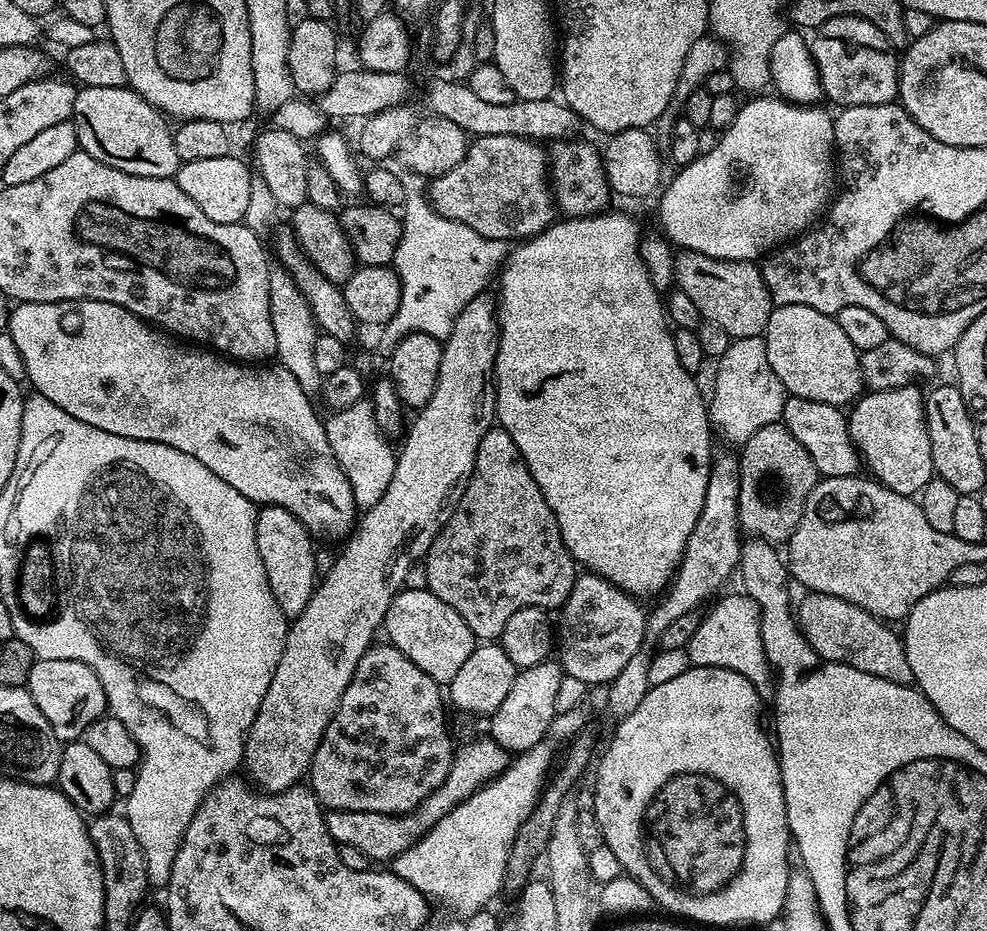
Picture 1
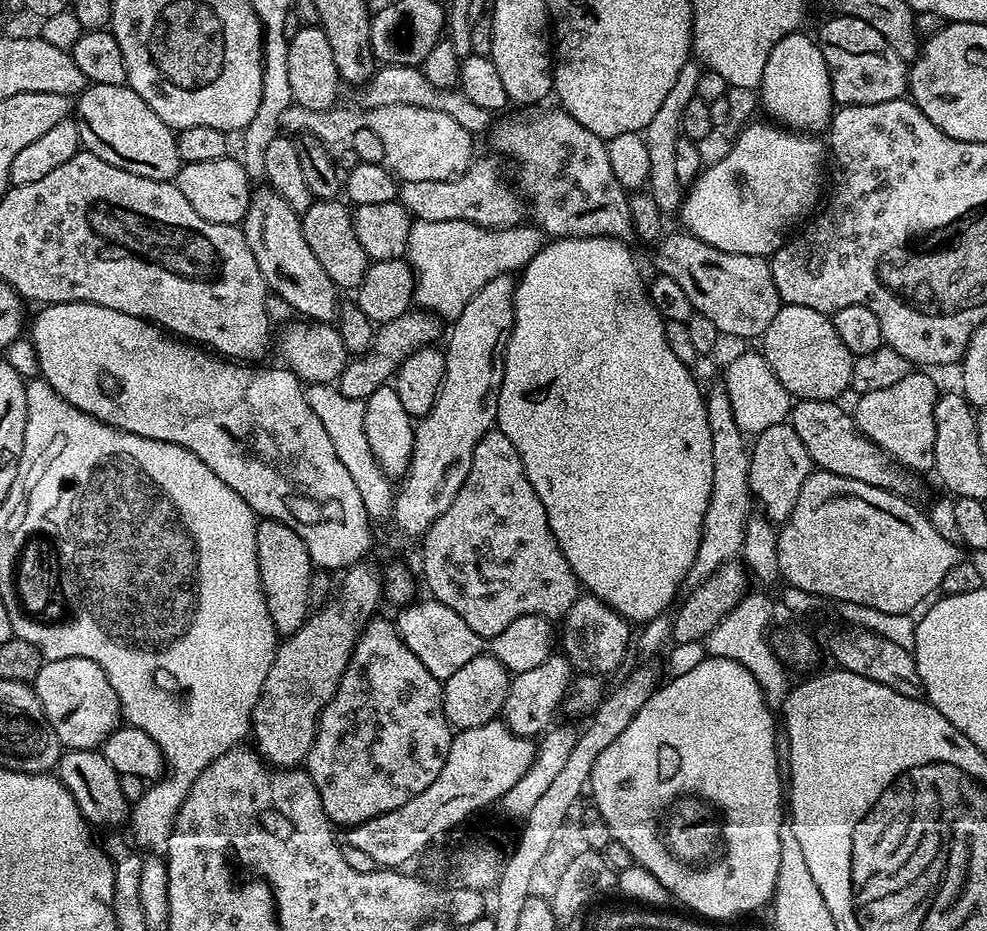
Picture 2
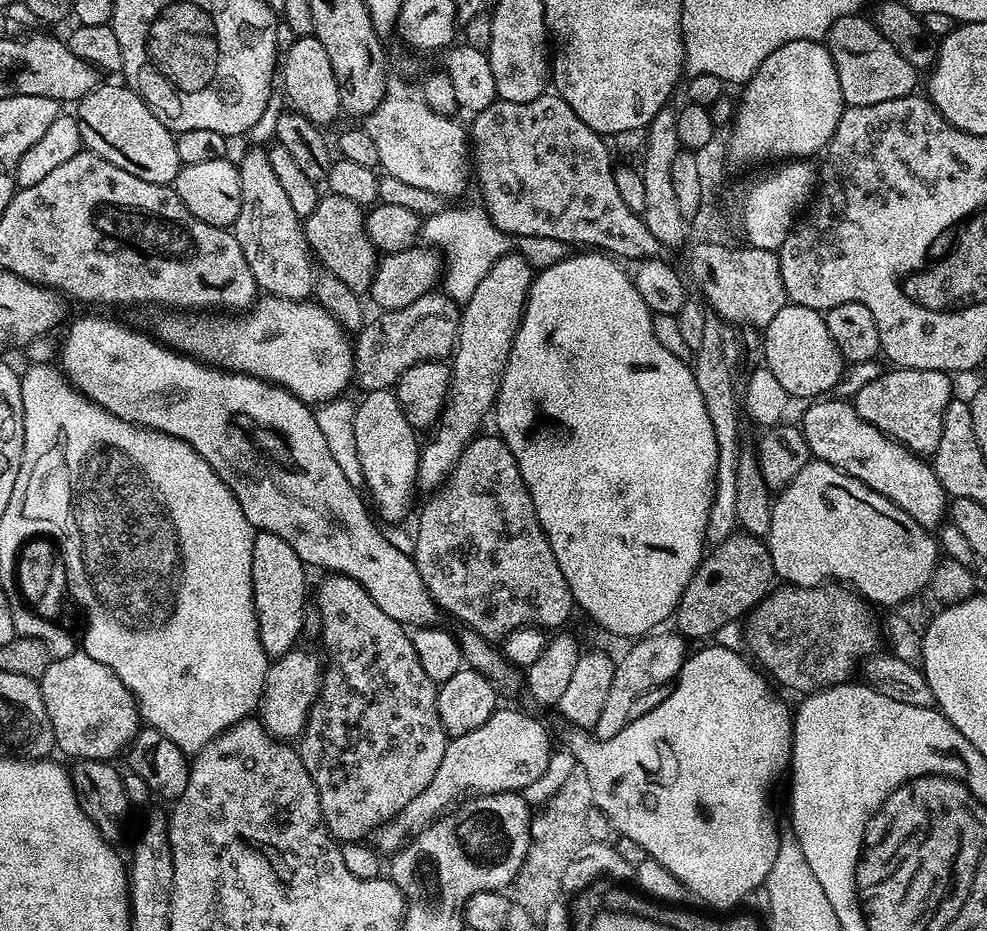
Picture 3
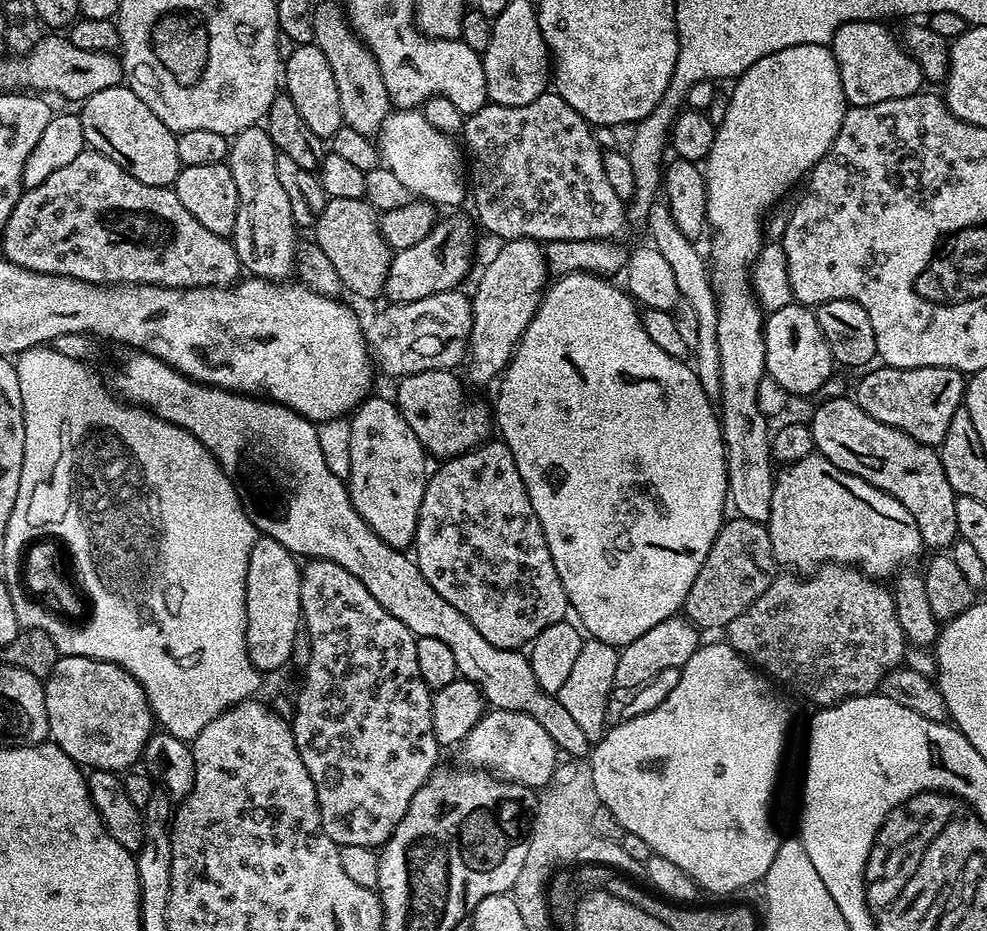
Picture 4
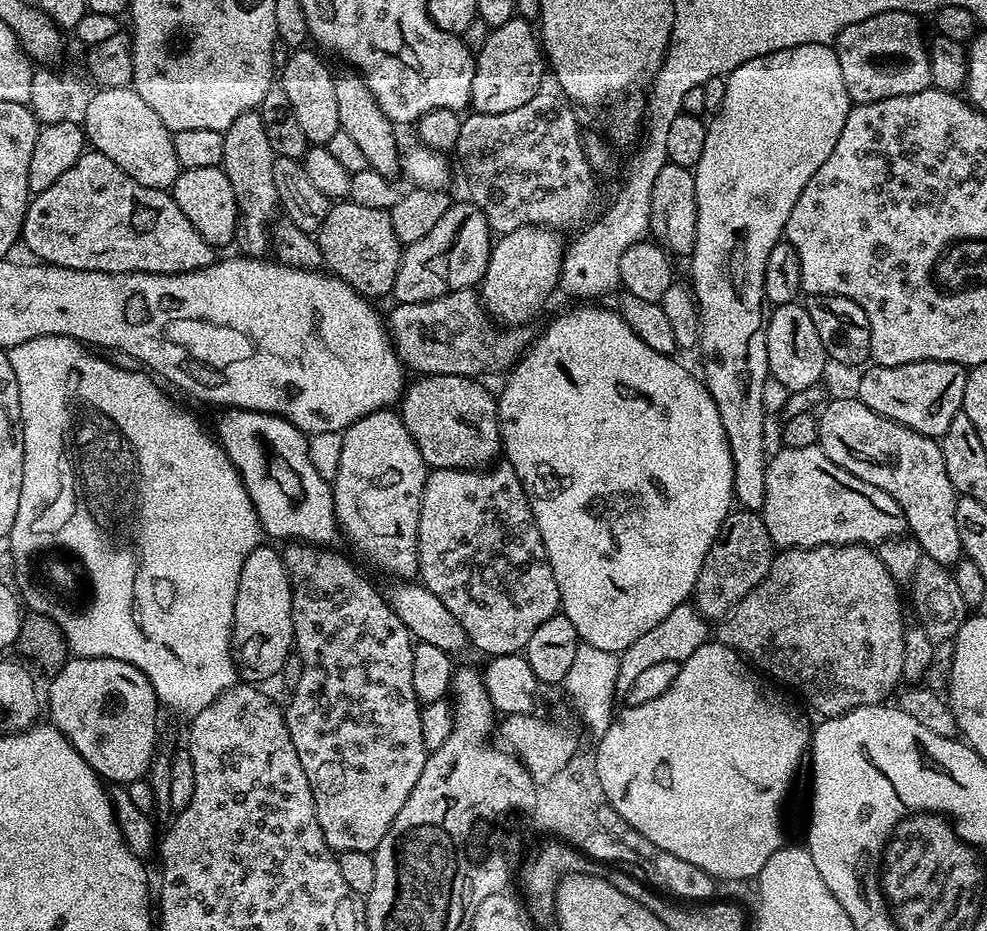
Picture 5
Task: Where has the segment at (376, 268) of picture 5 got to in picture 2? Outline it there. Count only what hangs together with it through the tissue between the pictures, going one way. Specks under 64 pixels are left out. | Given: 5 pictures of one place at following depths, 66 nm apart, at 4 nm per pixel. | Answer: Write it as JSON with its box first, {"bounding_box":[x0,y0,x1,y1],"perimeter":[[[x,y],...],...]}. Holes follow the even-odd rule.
{"bounding_box":[301,199,370,290],"perimeter":[[[313,199],[301,219],[302,234],[305,235],[307,245],[340,290],[359,288],[370,263],[366,250],[362,250],[362,242],[358,242],[358,234],[354,234],[352,214],[353,209],[343,199]]]}

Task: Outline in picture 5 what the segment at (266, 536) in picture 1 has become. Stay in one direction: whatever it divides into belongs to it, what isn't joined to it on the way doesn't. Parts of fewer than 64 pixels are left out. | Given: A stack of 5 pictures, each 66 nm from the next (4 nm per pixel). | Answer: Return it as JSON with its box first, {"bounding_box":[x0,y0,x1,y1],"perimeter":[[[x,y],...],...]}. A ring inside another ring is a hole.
{"bounding_box":[232,546,293,682],"perimeter":[[[261,546],[252,551],[246,562],[242,562],[242,574],[234,598],[232,659],[245,681],[259,682],[289,663],[293,648],[292,587],[284,557],[279,551]]]}

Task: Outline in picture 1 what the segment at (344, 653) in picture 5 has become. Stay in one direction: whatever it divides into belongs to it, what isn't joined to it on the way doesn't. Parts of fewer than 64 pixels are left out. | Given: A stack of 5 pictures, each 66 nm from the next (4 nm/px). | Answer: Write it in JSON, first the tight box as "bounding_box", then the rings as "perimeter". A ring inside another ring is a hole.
{"bounding_box":[310,642,454,816],"perimeter":[[[389,642],[380,643],[373,643],[372,647],[366,650],[366,654],[362,654],[362,658],[352,675],[350,686],[346,686],[346,694],[342,694],[342,698],[338,702],[338,710],[334,714],[330,726],[326,726],[326,734],[322,734],[322,742],[312,759],[310,787],[316,793],[317,800],[328,810],[358,810],[359,812],[402,816],[406,812],[413,812],[431,792],[438,790],[438,786],[442,786],[442,782],[452,765],[454,743],[452,744],[452,736],[448,733],[448,724],[444,721],[445,701],[442,699],[441,685],[425,671],[420,670],[395,645]]]}

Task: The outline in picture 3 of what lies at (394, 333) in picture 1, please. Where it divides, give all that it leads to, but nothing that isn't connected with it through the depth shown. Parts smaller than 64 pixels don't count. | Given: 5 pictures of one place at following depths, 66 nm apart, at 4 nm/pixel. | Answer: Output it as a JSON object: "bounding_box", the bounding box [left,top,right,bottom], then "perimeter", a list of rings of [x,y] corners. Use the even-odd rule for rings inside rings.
{"bounding_box":[420,210,513,302],"perimeter":[[[483,210],[438,211],[421,223],[420,236],[425,245],[431,246],[442,257],[442,291],[445,296],[457,302],[468,300],[470,294],[478,290],[482,278],[490,274],[490,266],[513,251],[513,241],[508,233],[498,230],[498,226],[492,224],[491,218]]]}

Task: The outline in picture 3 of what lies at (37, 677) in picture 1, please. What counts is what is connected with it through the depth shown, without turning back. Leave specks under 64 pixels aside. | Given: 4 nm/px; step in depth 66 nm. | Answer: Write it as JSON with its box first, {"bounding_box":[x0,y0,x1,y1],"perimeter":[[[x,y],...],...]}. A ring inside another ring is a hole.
{"bounding_box":[38,650,142,761],"perimeter":[[[82,650],[57,655],[38,683],[42,702],[46,706],[46,714],[50,714],[50,726],[54,726],[56,748],[72,756],[73,761],[115,761],[117,759],[115,756],[119,752],[121,755],[127,749],[142,727],[136,699],[132,697],[130,690],[122,682],[122,678],[118,678],[118,674],[110,670],[110,666],[98,662],[98,658],[90,658]]]}

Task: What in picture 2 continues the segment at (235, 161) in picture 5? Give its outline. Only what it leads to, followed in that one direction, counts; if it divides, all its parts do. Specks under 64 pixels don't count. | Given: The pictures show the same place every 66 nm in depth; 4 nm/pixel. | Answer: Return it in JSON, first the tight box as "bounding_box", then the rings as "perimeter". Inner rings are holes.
{"bounding_box":[240,187,339,323],"perimeter":[[[263,187],[253,193],[240,223],[258,270],[261,270],[269,289],[282,297],[291,311],[297,311],[304,315],[301,317],[315,323],[333,323],[337,319],[339,289],[307,245],[299,213],[271,187]]]}

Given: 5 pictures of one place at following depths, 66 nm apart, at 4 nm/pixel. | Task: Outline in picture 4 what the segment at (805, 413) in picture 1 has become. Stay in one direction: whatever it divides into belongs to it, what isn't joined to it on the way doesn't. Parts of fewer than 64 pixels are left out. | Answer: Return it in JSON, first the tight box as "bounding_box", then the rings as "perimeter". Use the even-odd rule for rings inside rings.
{"bounding_box":[810,396,958,549],"perimeter":[[[848,396],[817,404],[814,411],[816,413],[813,414],[812,420],[810,419],[810,427],[815,451],[830,462],[834,462],[834,466],[870,482],[870,486],[888,492],[898,502],[902,502],[902,506],[910,510],[914,522],[918,522],[918,534],[924,540],[925,549],[951,549],[952,544],[958,539],[956,534],[958,522],[954,522],[954,502],[957,494],[950,486],[950,482],[946,482],[939,451],[933,445],[910,438],[902,430],[870,418],[870,414],[866,414],[857,406],[855,399]]]}

